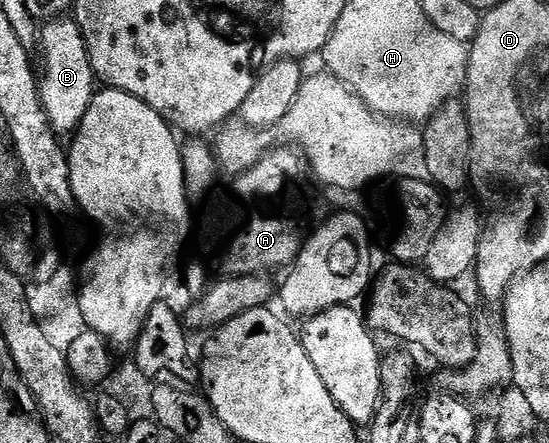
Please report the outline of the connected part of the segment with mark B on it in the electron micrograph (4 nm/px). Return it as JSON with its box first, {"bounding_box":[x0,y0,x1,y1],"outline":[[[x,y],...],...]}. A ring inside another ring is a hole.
{"bounding_box":[39,17,95,133],"outline":[[[69,17],[48,20],[39,31],[40,51],[39,90],[49,125],[58,133],[76,132],[95,94],[95,76],[91,69],[87,45],[77,22]]]}

